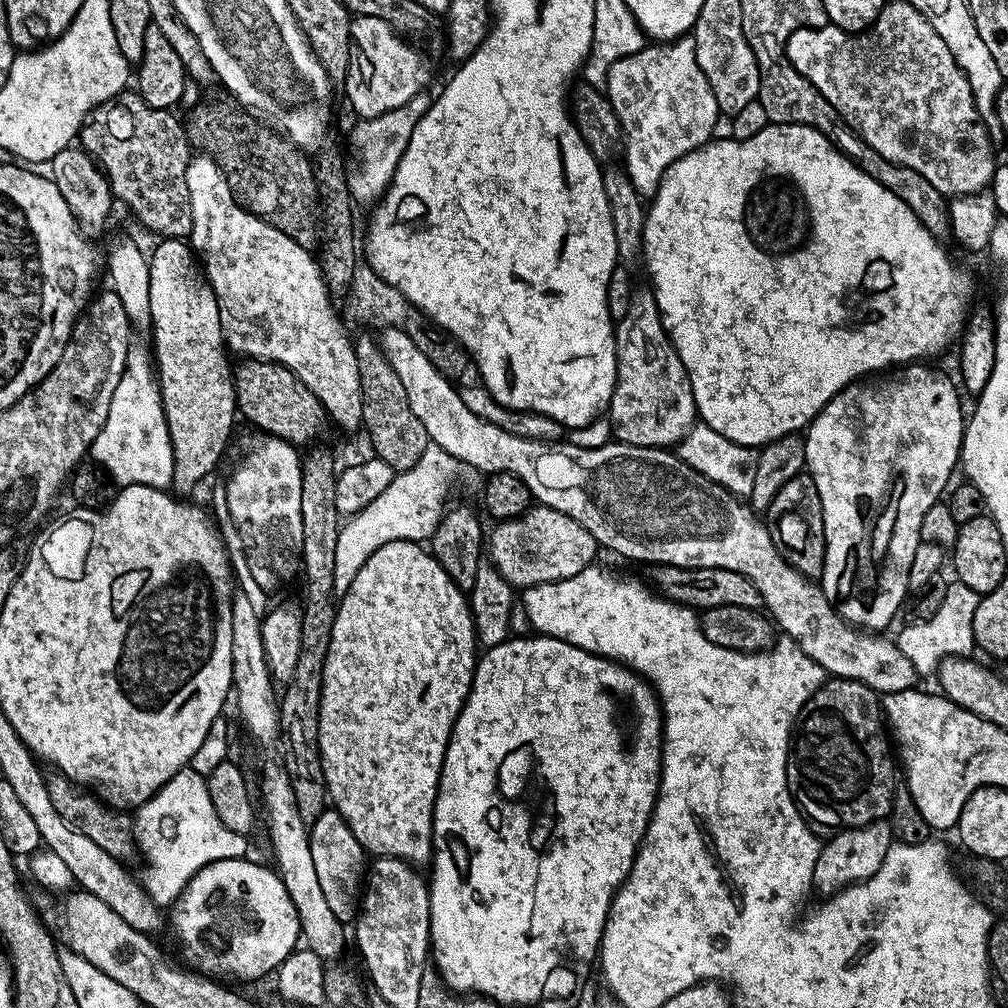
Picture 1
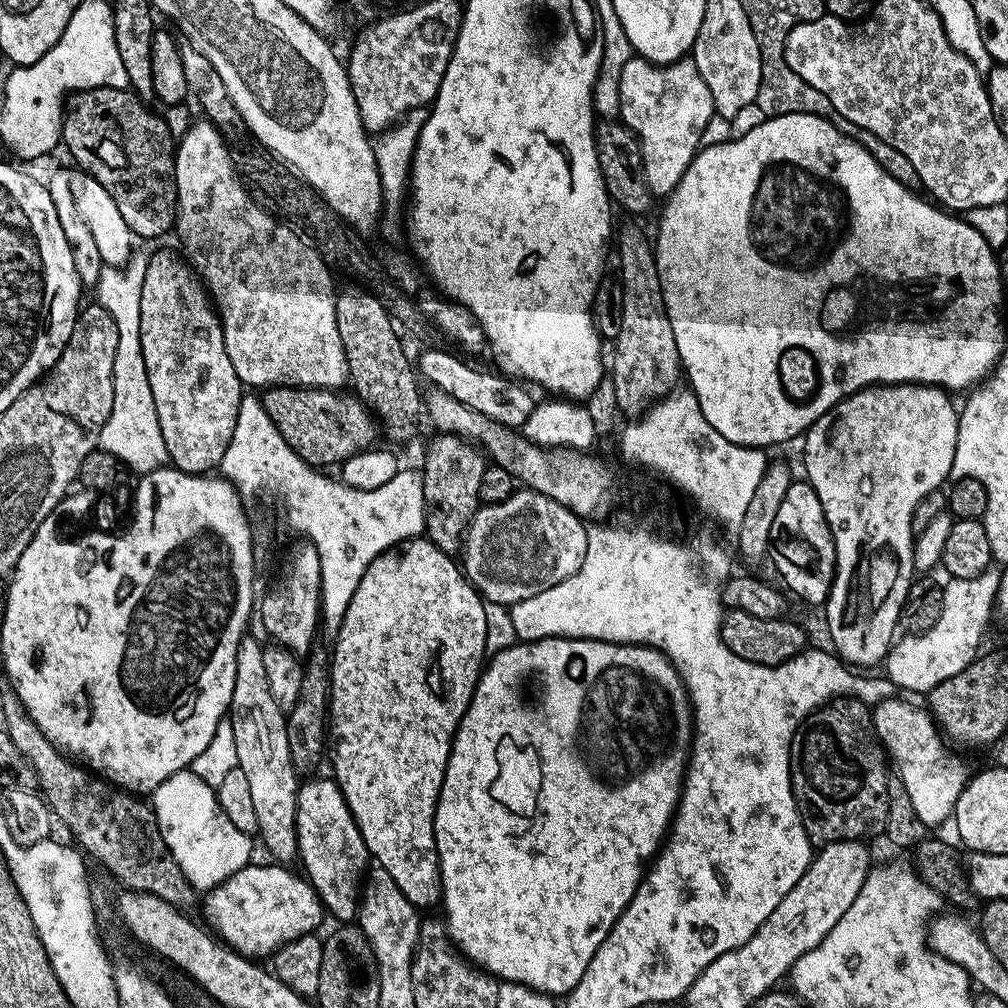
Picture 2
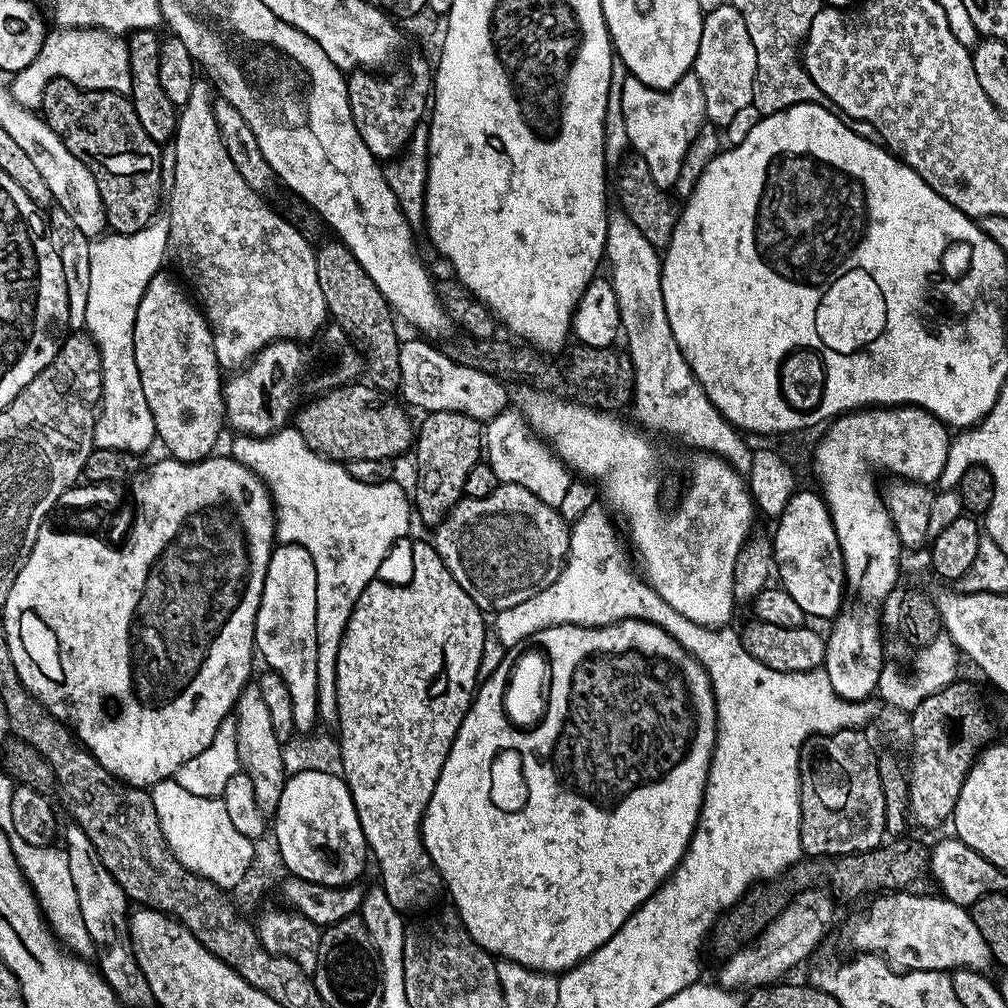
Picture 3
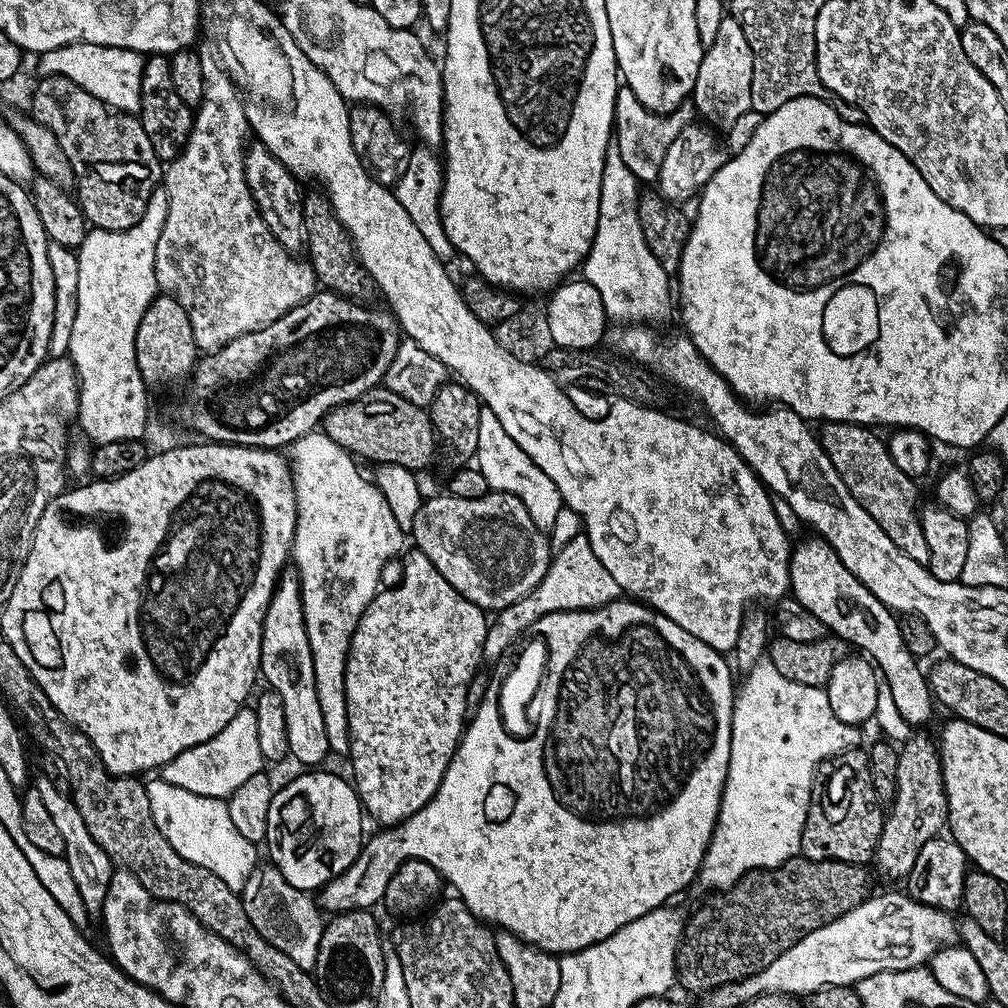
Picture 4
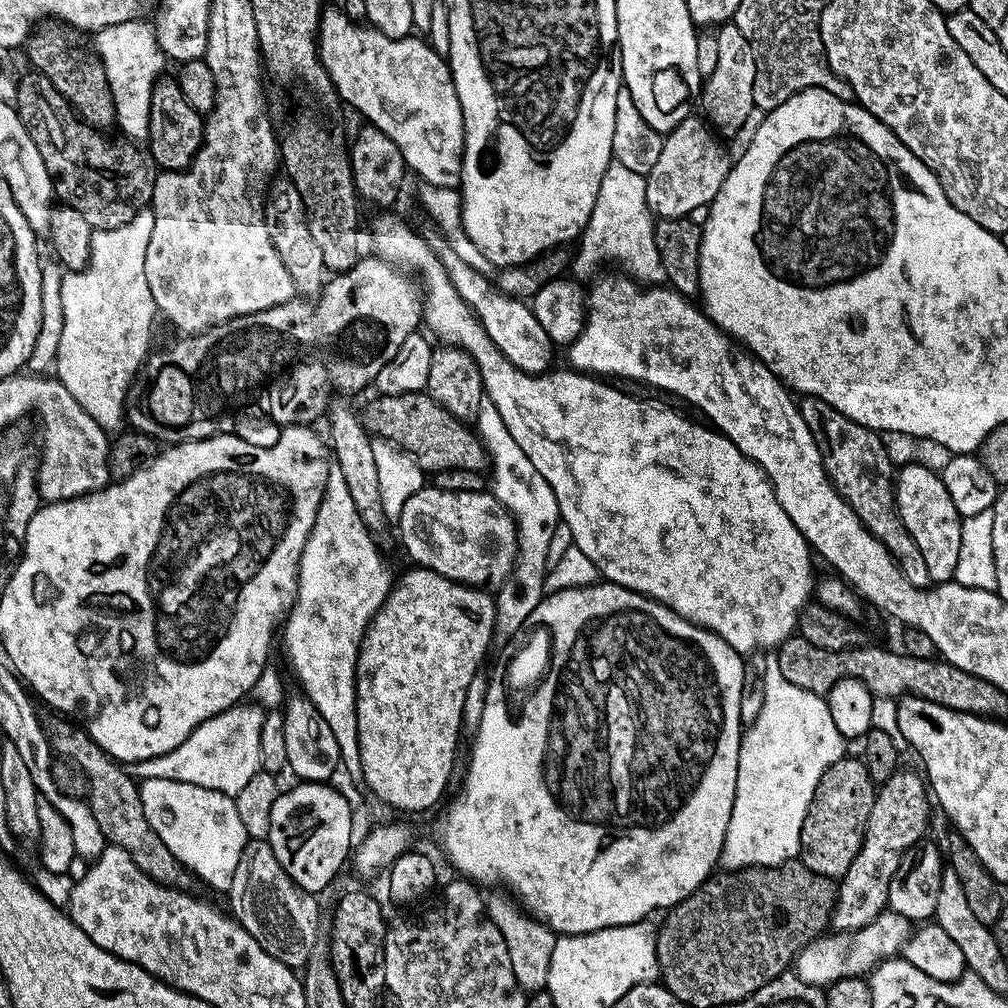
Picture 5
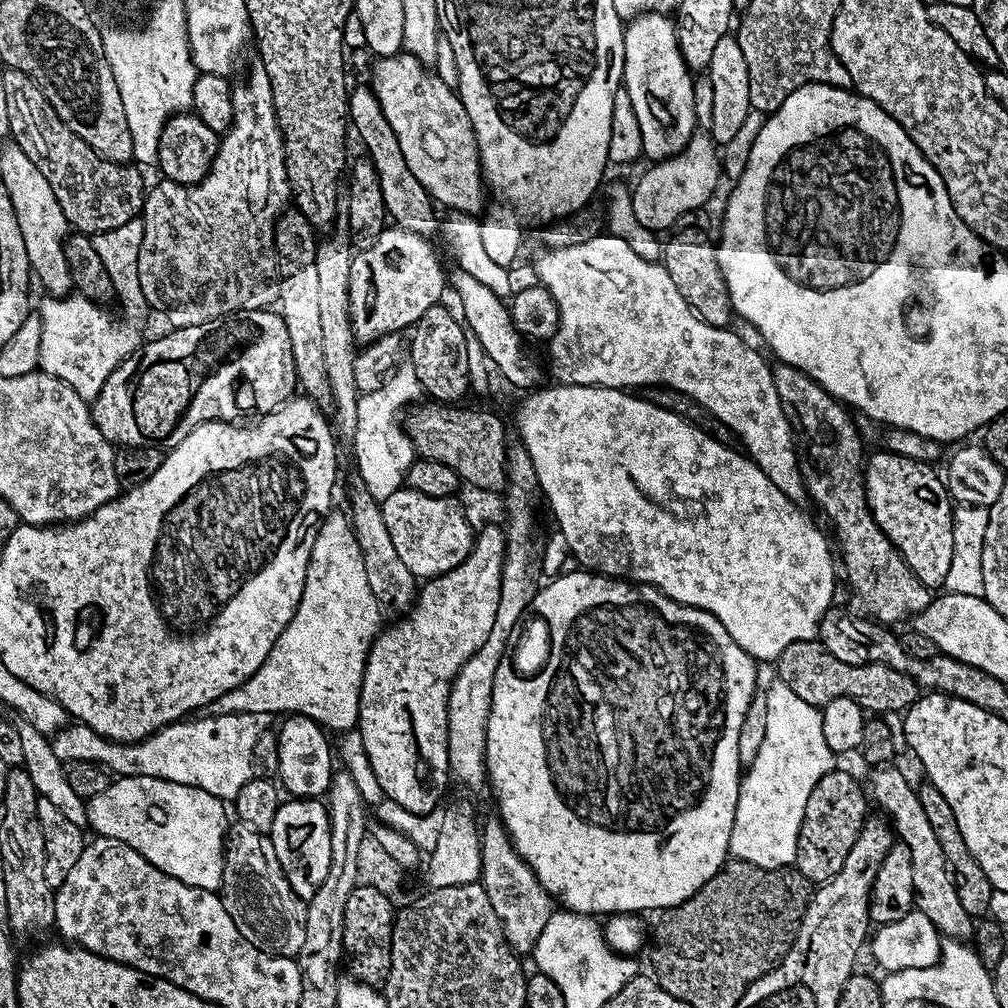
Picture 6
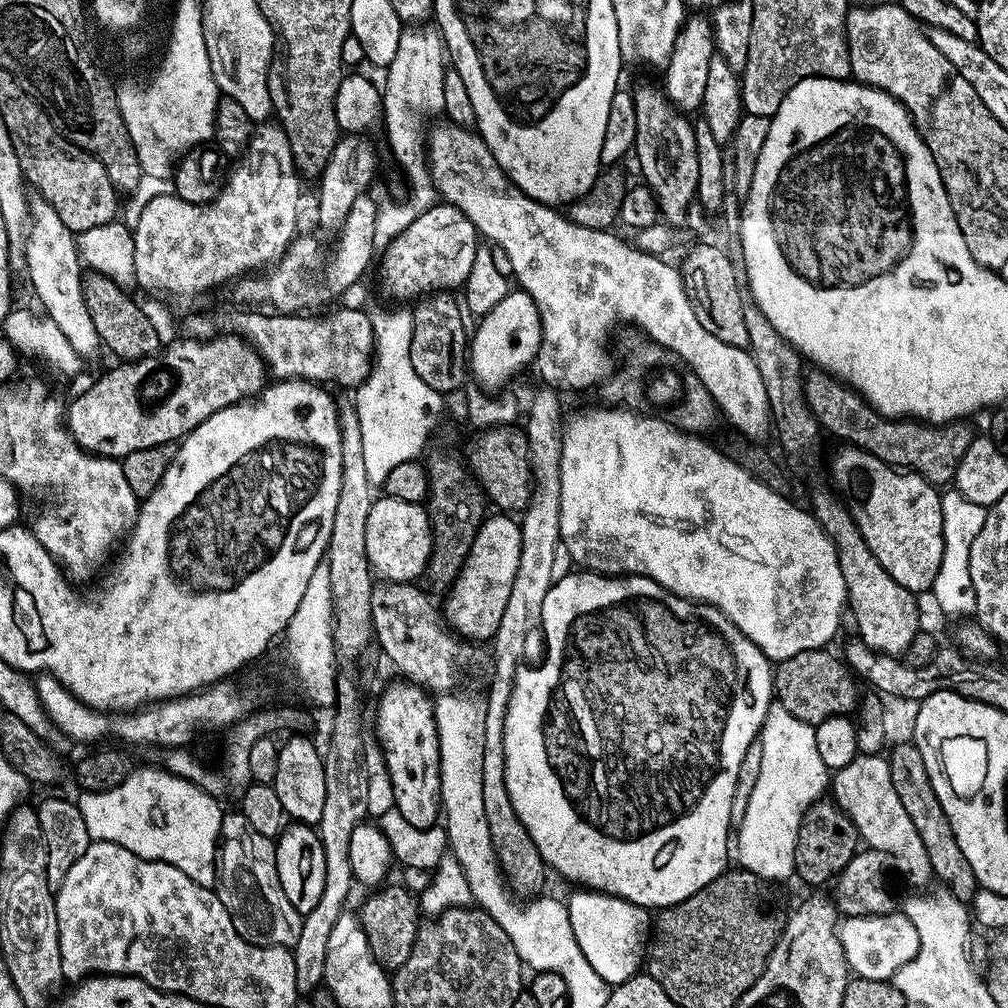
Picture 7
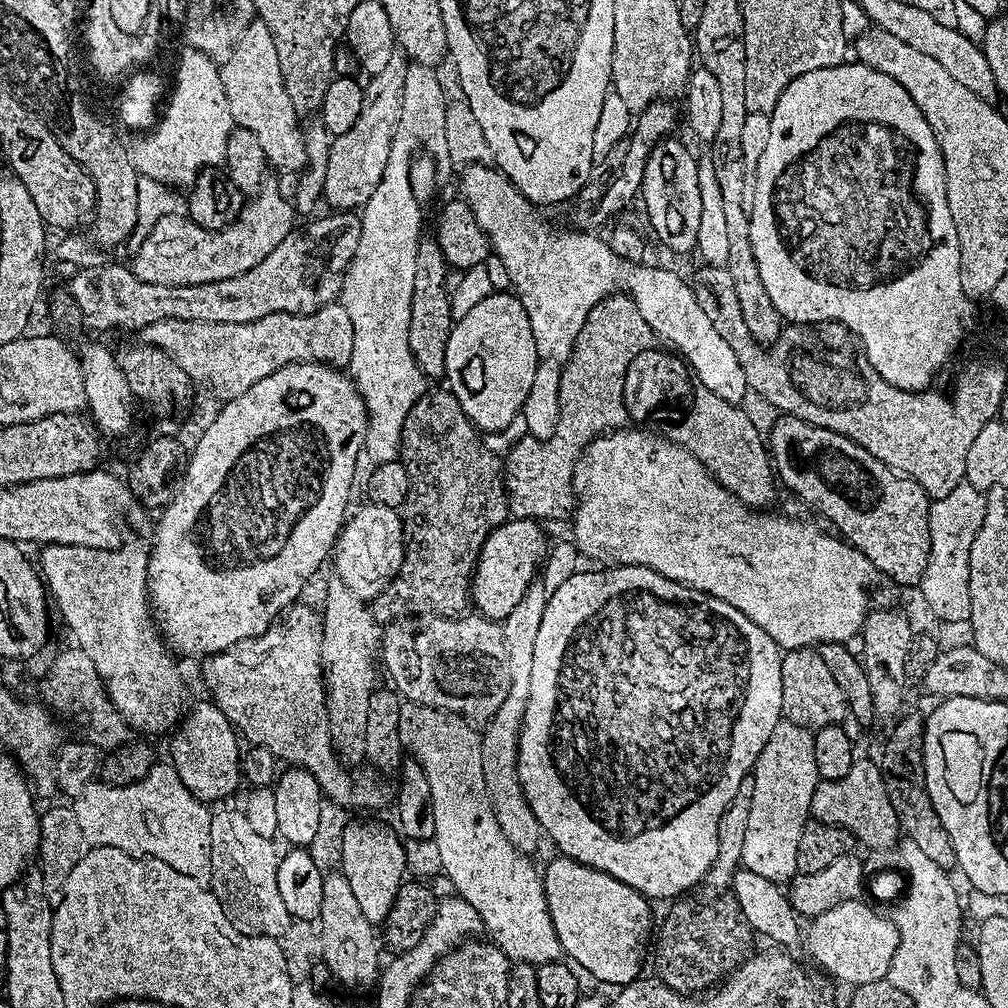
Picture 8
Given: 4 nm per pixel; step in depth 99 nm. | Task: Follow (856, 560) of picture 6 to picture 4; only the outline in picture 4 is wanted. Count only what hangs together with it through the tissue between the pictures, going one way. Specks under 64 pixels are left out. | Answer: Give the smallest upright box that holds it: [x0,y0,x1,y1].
[818,420,930,566]

